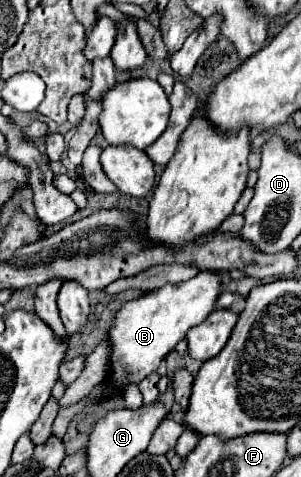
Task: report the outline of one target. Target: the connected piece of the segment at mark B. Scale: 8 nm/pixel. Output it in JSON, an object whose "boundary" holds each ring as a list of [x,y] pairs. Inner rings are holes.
{"boundary":[[[199,272],[197,276],[193,276],[185,282],[165,284],[159,290],[147,292],[131,302],[125,302],[121,306],[121,310],[115,314],[115,320],[109,328],[109,344],[111,344],[113,352],[111,352],[111,370],[107,372],[107,382],[113,384],[113,388],[111,388],[113,396],[119,396],[127,382],[137,384],[147,374],[155,372],[159,368],[159,362],[177,346],[179,340],[183,340],[187,336],[187,330],[193,328],[195,324],[201,324],[215,310],[219,292],[221,292],[221,276],[217,272]]]}

